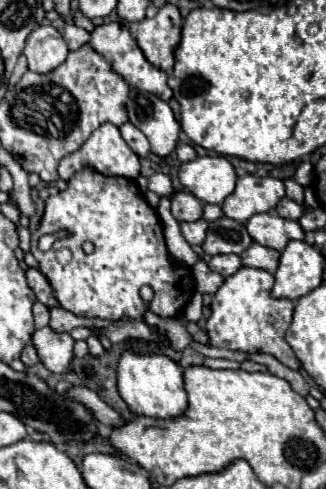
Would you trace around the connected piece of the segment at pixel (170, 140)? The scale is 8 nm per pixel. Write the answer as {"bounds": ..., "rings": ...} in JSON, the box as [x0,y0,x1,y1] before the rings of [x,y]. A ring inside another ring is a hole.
{"bounds":[126,88,180,158],"rings":[[[132,88],[126,102],[128,120],[144,132],[150,142],[150,150],[164,158],[168,156],[178,142],[180,122],[174,118],[172,108],[158,96]]]}

